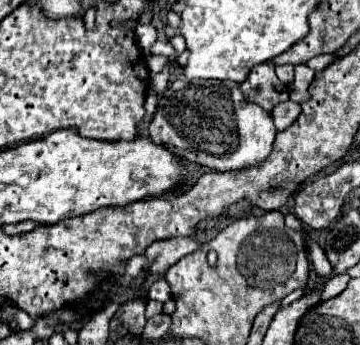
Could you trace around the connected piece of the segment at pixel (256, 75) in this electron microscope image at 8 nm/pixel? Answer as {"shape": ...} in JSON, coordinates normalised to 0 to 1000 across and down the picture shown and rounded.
{"shape":[[[728,183],[706,194],[667,258],[689,293],[717,299],[744,328],[761,316],[761,304],[800,293],[800,252],[783,246],[767,223],[756,183]]]}

